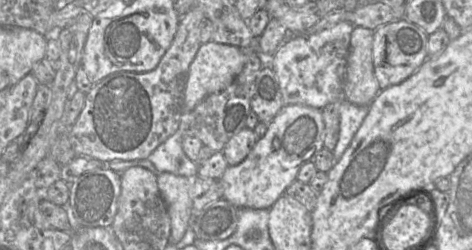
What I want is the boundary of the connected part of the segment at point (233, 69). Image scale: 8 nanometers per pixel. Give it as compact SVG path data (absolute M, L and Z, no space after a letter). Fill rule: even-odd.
M214 41L201 44L189 68L185 87L184 110L193 110L205 97L219 93L232 84L246 63L245 51L239 47Z

